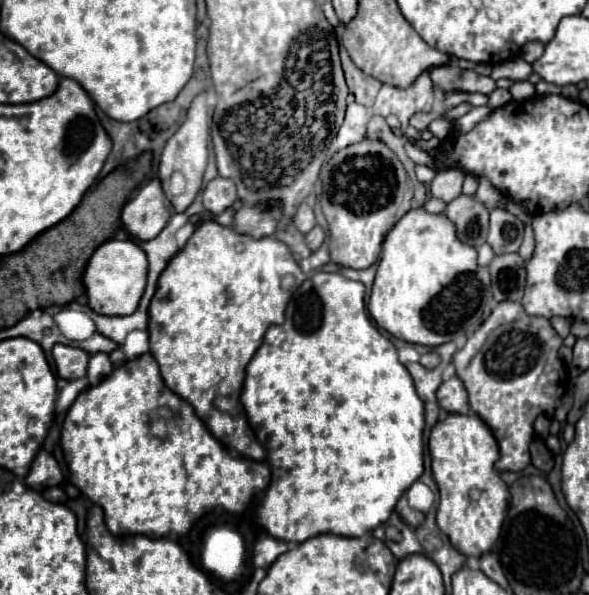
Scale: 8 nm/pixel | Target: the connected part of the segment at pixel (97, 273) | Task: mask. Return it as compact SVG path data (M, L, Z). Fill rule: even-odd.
M110 239L102 243L88 267L84 269L84 289L88 295L88 307L100 315L132 315L140 303L142 289L146 287L148 259L134 241Z

